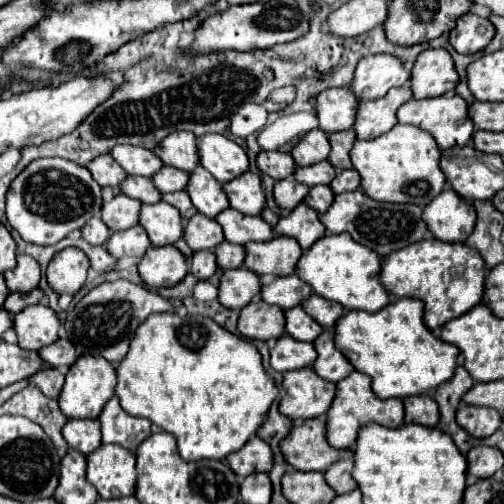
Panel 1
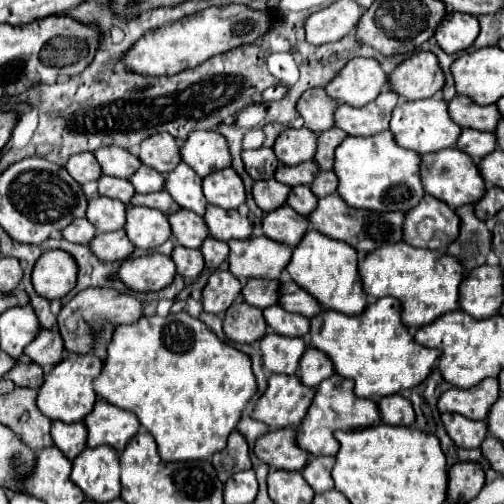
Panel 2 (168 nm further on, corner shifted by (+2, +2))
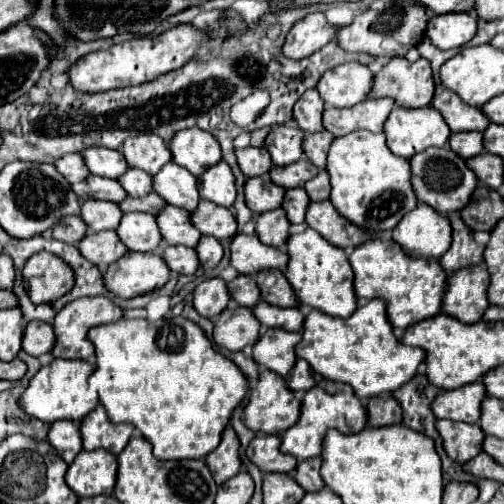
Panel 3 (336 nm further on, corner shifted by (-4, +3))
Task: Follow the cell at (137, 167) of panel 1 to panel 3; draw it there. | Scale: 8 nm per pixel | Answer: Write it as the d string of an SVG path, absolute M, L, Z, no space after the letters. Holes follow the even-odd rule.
M86 148L82 150L82 158L90 170L90 174L104 176L104 178L118 178L118 174L124 174L126 160L118 150L110 148Z

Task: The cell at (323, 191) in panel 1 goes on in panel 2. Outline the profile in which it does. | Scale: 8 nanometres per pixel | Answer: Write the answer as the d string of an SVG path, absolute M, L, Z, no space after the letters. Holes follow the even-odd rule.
M300 185L300 187L294 187L292 193L288 195L286 203L298 211L300 215L310 215L314 211L314 207L318 205L318 197L312 193L312 189L308 185Z

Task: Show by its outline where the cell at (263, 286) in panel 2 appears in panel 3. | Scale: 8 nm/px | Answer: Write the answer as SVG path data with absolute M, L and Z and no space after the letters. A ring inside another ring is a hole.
M242 274L228 282L228 294L240 306L248 306L248 308L252 308L260 300L258 286L256 286L254 278L252 276L242 276Z

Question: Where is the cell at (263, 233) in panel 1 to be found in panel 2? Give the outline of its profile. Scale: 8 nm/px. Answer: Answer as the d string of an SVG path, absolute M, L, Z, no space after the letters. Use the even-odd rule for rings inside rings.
M208 205L204 219L210 235L220 241L250 239L254 233L254 223L250 221L250 217L242 217L238 211L226 211L222 207Z

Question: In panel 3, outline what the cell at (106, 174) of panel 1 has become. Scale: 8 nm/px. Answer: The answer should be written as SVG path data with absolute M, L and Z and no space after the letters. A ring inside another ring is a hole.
M66 154L54 162L54 168L70 182L70 186L82 182L88 176L86 164L82 162L80 154Z

